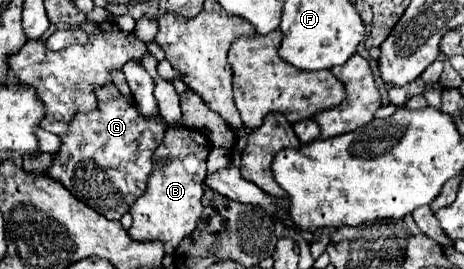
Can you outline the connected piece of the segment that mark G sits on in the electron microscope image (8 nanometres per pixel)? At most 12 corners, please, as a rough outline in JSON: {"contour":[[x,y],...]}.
{"contour":[[115,84],[47,174],[109,220],[147,190],[167,124]]}

